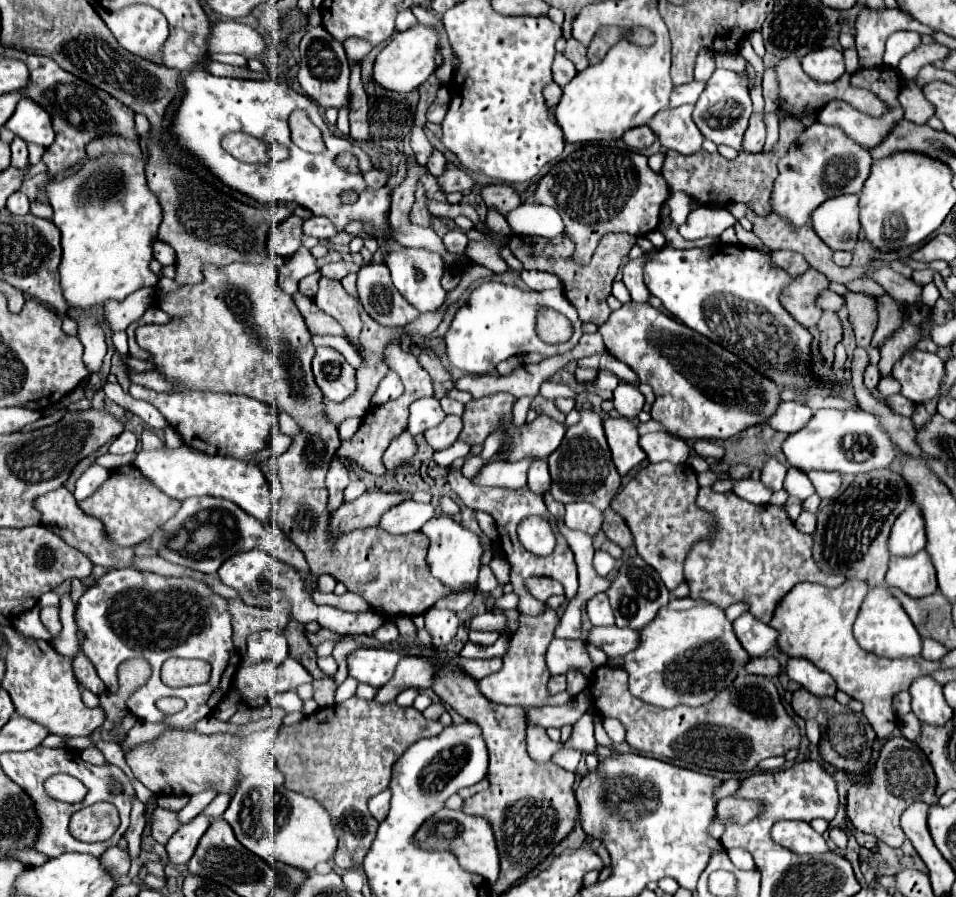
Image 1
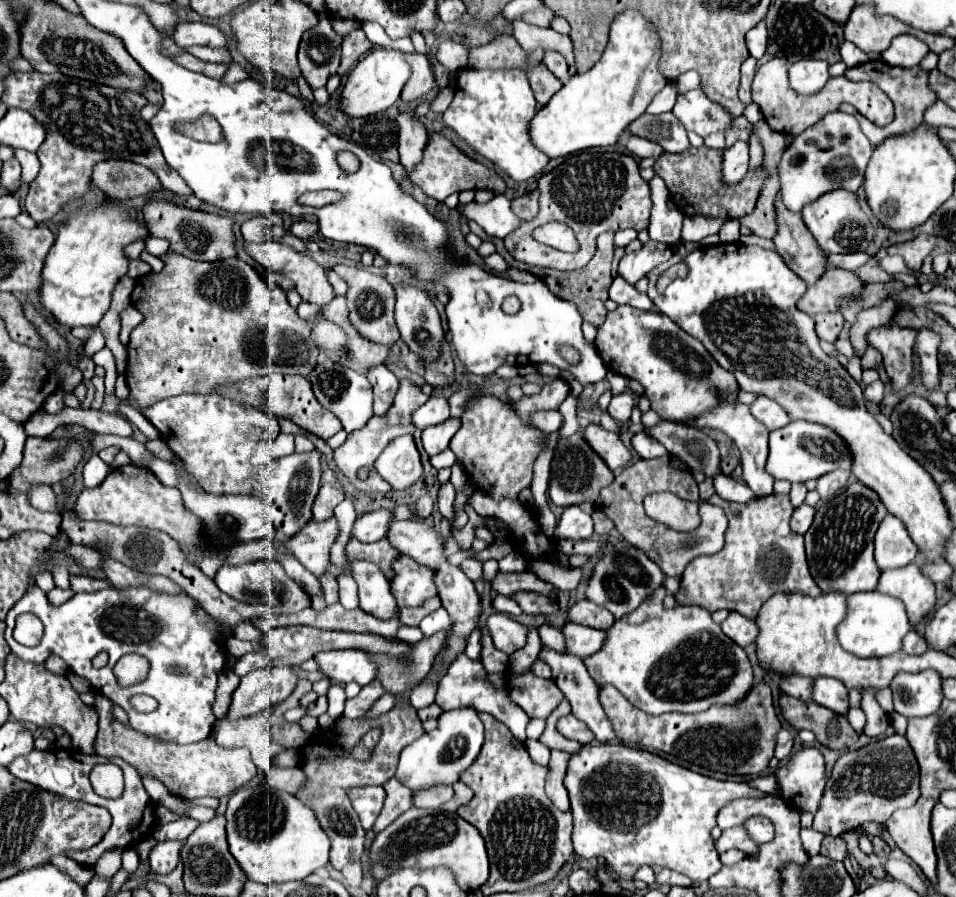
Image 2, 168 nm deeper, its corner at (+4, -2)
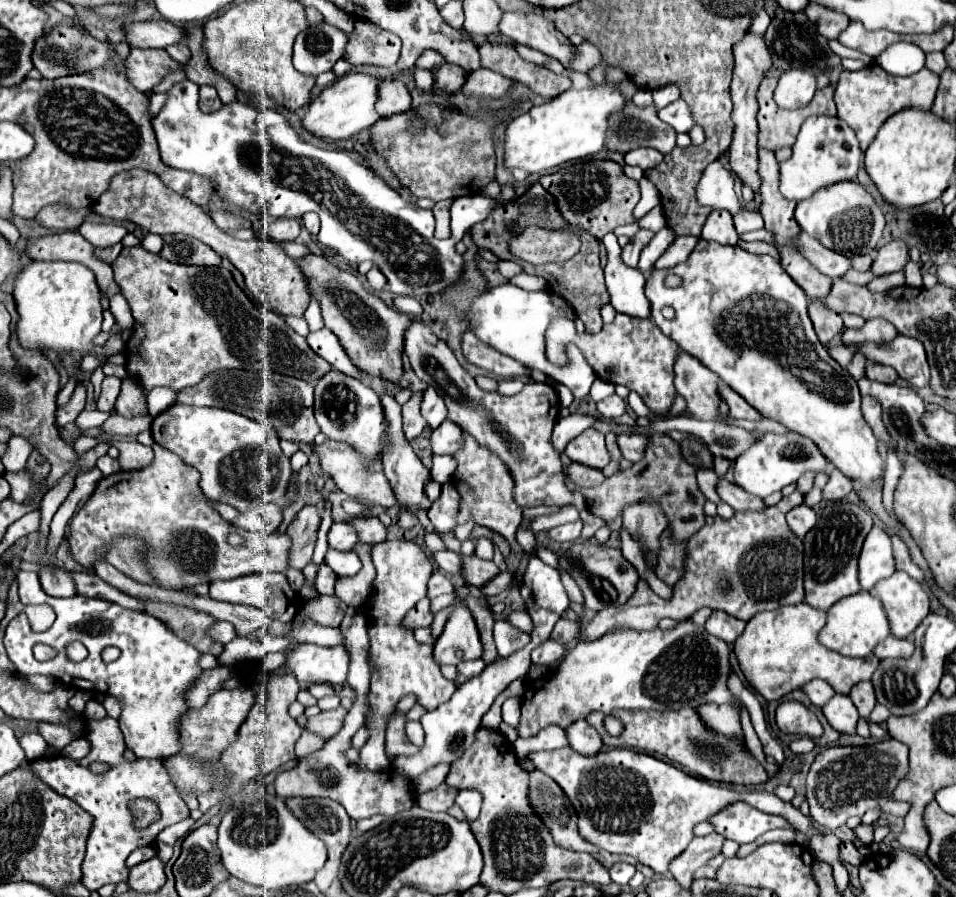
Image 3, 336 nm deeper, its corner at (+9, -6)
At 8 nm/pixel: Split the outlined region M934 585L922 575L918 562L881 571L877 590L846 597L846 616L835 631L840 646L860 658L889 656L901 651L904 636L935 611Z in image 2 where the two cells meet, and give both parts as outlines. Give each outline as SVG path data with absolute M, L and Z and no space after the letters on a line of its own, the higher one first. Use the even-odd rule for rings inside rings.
M918 562L902 568L881 571L878 579L878 592L889 594L904 603L911 629L935 611L935 584L922 575Z
M877 590L858 592L846 597L846 616L836 626L838 642L846 652L860 658L883 657L901 651L902 640L910 632L904 603Z

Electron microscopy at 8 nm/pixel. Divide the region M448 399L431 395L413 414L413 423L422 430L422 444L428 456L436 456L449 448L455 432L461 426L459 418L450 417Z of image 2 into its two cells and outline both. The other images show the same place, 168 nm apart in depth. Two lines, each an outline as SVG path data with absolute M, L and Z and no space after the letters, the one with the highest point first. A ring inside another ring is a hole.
M431 395L423 406L420 406L413 414L413 423L417 429L424 431L424 428L436 426L450 418L448 399L444 396Z
M448 418L445 422L424 428L422 431L422 444L428 456L436 456L449 448L449 444L455 432L460 428L459 418Z

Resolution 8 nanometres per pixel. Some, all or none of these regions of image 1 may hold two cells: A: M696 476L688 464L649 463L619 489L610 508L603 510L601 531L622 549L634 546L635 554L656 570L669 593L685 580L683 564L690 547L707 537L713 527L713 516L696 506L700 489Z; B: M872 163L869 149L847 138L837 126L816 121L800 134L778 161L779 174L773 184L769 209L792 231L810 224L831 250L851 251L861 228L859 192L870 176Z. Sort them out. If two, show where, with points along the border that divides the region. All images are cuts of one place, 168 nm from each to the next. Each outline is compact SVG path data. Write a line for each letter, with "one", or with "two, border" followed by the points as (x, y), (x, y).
A: two, border (609, 508), (613, 509), (626, 522), (627, 527), (631, 531), (634, 545)
B: two, border (858, 195), (848, 193), (827, 199), (810, 215), (810, 223)

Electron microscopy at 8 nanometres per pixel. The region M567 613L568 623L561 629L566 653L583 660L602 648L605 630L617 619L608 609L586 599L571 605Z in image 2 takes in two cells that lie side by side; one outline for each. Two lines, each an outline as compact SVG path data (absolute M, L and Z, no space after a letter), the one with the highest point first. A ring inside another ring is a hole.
M586 599L571 605L567 613L568 622L602 631L611 628L617 619L608 609L597 606Z
M568 622L562 626L566 653L583 658L583 660L604 645L606 631L581 626L575 622Z

